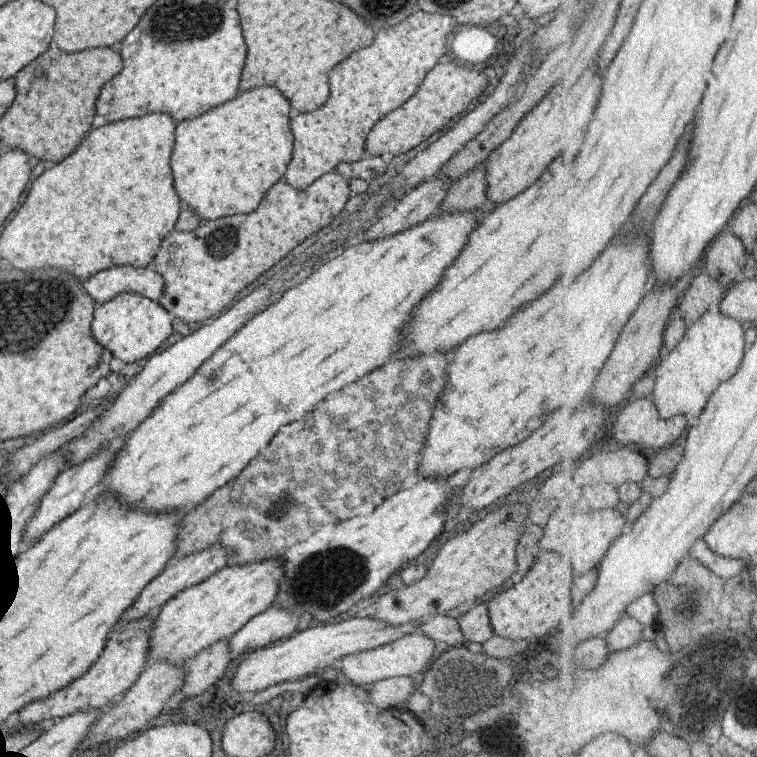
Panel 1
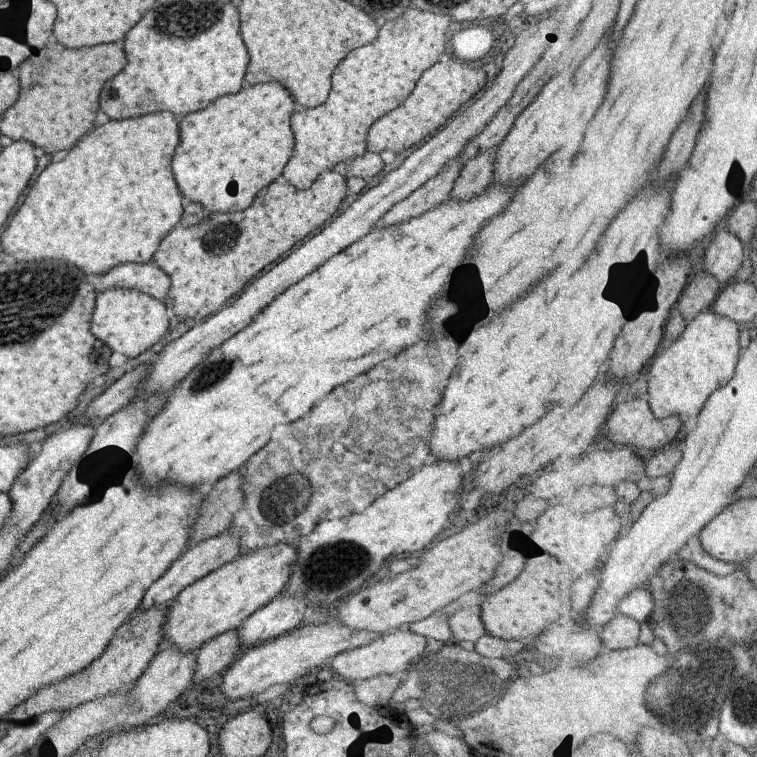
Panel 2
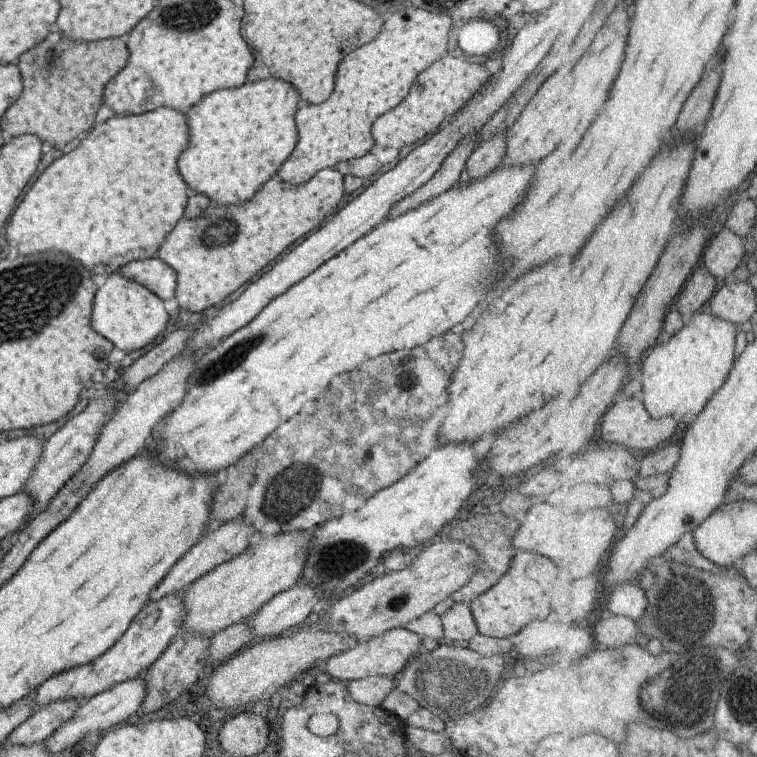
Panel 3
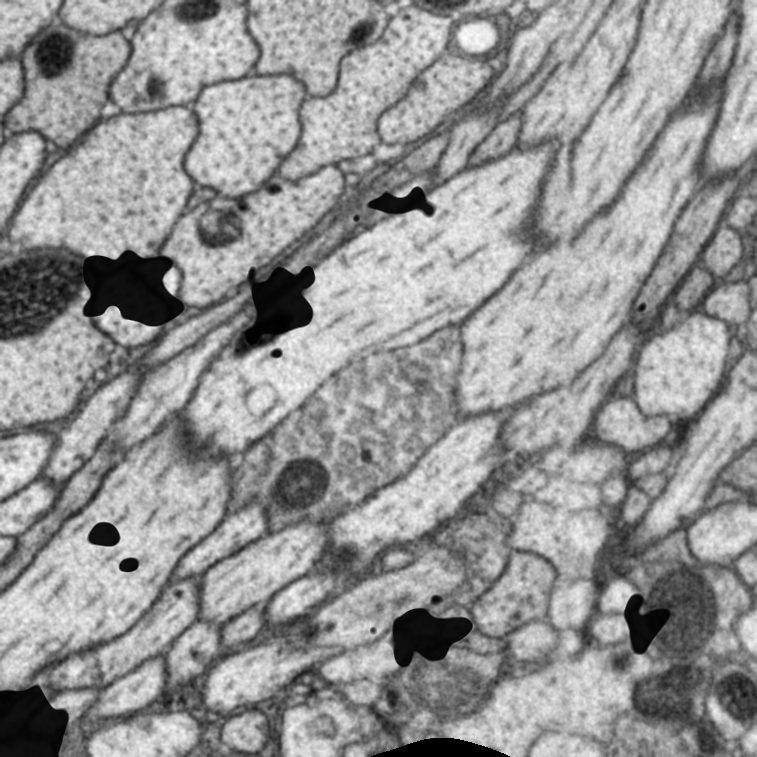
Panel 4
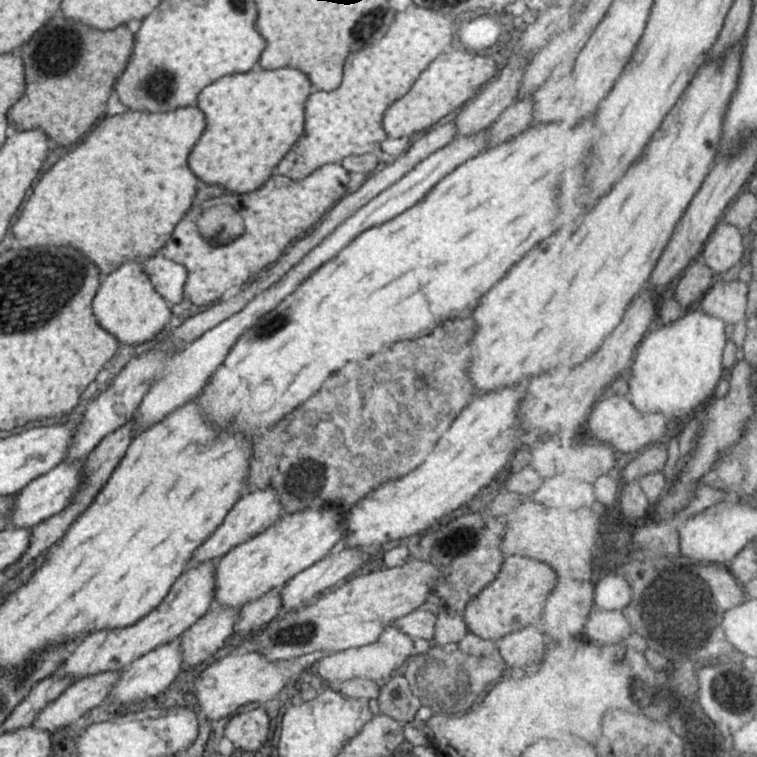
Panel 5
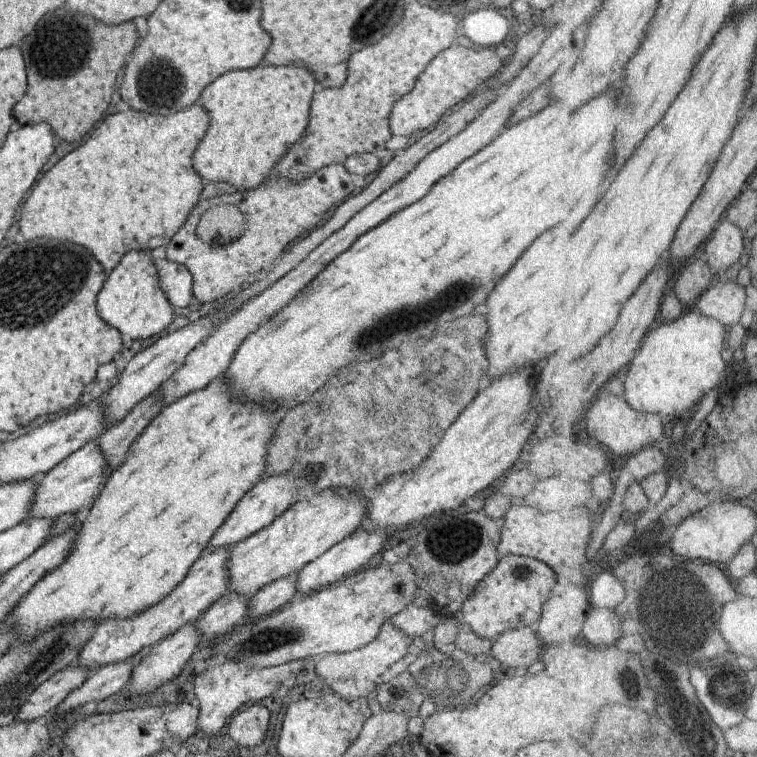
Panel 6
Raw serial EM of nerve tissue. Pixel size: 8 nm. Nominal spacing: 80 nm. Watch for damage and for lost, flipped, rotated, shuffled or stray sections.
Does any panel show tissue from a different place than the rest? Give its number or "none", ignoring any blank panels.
none

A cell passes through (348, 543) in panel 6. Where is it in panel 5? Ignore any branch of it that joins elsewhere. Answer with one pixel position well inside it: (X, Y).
(301, 589)

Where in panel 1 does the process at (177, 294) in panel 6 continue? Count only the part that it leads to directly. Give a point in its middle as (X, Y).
(108, 283)

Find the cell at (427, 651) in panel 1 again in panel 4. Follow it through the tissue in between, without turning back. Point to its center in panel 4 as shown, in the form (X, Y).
(382, 660)

